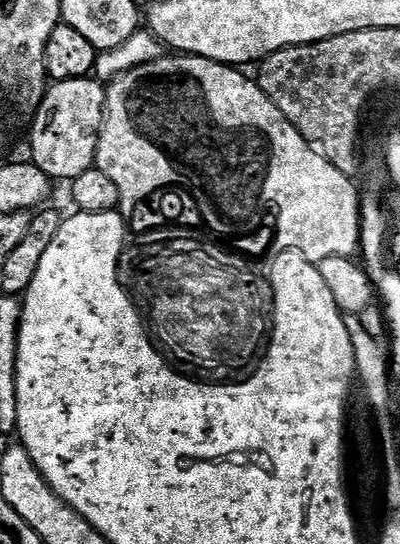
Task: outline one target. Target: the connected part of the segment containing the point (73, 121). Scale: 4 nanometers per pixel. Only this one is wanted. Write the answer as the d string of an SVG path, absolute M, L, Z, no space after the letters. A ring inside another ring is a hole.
M94 78L60 80L52 83L35 112L31 128L30 163L36 164L52 181L70 182L85 170L96 167L99 131L103 129L103 113L107 110L107 89Z

